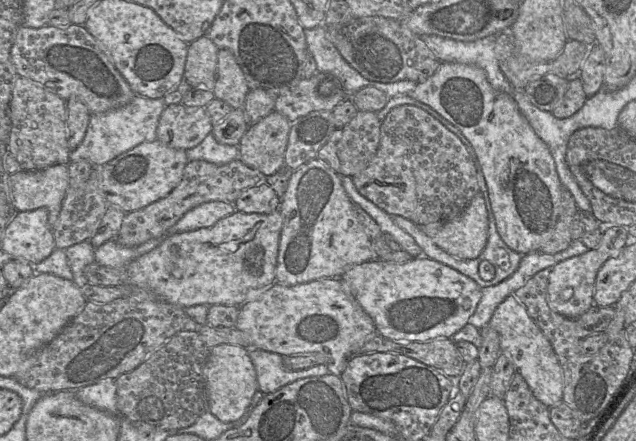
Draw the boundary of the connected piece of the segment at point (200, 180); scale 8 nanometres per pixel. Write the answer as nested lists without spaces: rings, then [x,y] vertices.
[[[239,158],[226,164],[217,165],[205,160],[188,161],[180,182],[165,197],[138,210],[126,213],[121,228],[114,238],[124,247],[136,247],[150,239],[163,235],[191,209],[210,201],[234,203],[246,189],[264,182],[259,171],[247,166]]]

